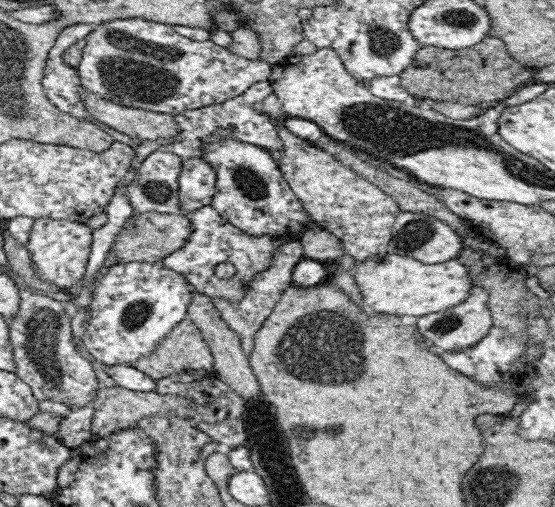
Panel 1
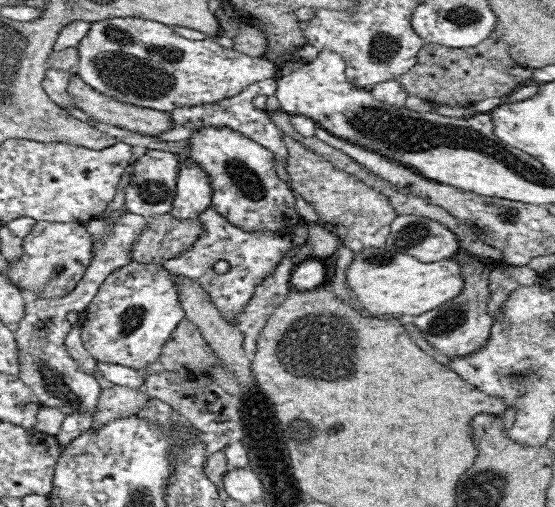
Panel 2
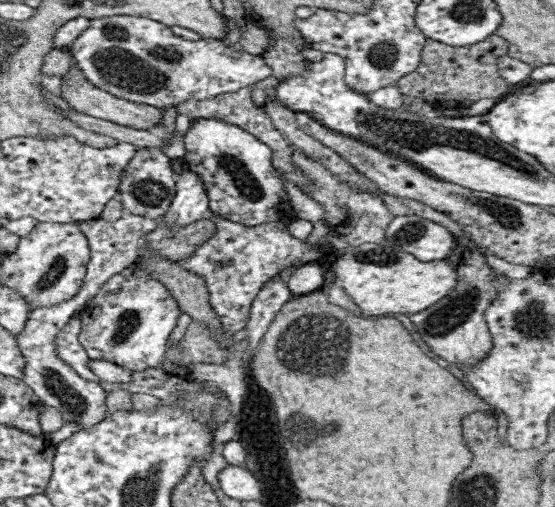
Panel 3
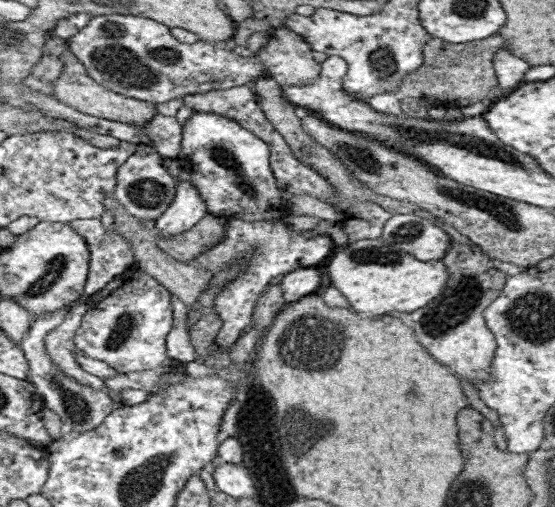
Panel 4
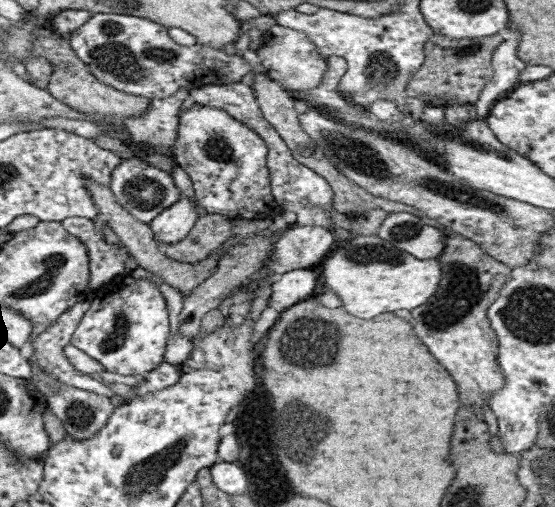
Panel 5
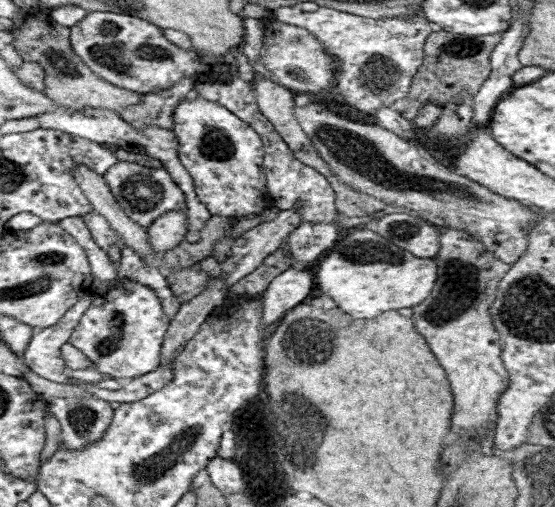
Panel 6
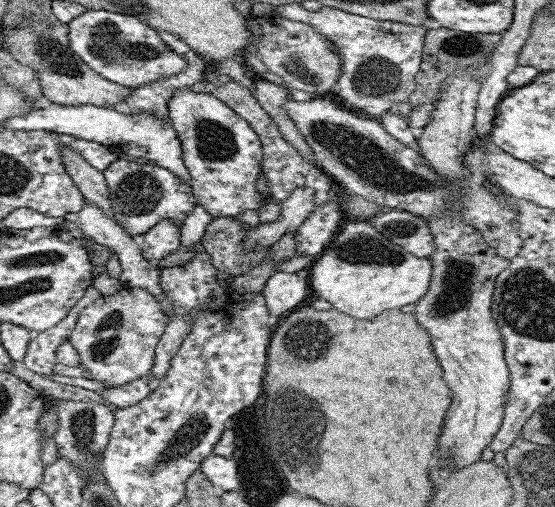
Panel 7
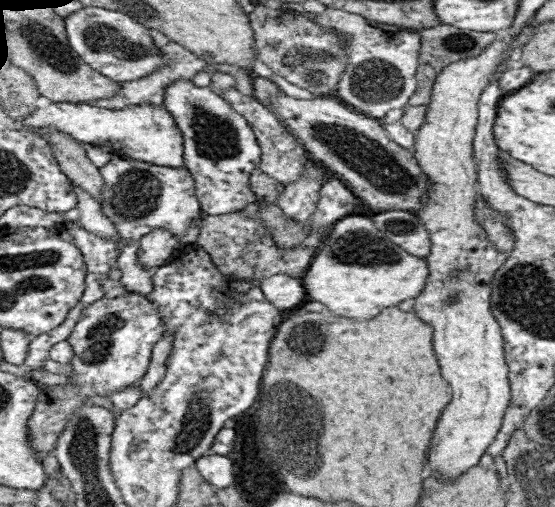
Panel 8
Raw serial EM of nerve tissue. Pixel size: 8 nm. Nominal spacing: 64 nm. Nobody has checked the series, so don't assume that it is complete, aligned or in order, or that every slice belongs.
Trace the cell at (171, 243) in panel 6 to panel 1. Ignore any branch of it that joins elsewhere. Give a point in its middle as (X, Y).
(197, 183)

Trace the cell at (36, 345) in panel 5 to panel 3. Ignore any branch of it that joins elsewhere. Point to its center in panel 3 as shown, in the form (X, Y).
(69, 349)

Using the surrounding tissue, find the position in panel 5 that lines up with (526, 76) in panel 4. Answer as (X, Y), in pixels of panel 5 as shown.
(526, 76)

